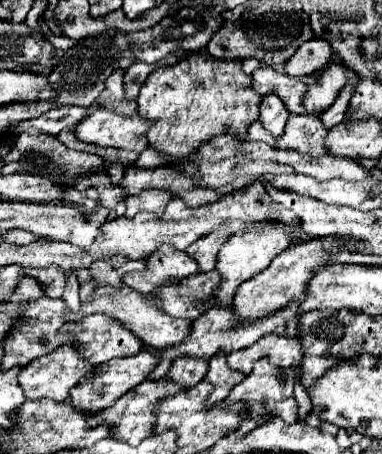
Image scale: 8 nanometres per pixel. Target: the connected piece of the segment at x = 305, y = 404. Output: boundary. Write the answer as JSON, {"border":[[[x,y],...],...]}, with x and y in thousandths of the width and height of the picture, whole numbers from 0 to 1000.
{"border":[[[777,824],[777,846],[772,846],[772,881],[783,890],[783,921],[798,921],[814,907],[814,885],[804,863],[788,850],[788,824]]]}

